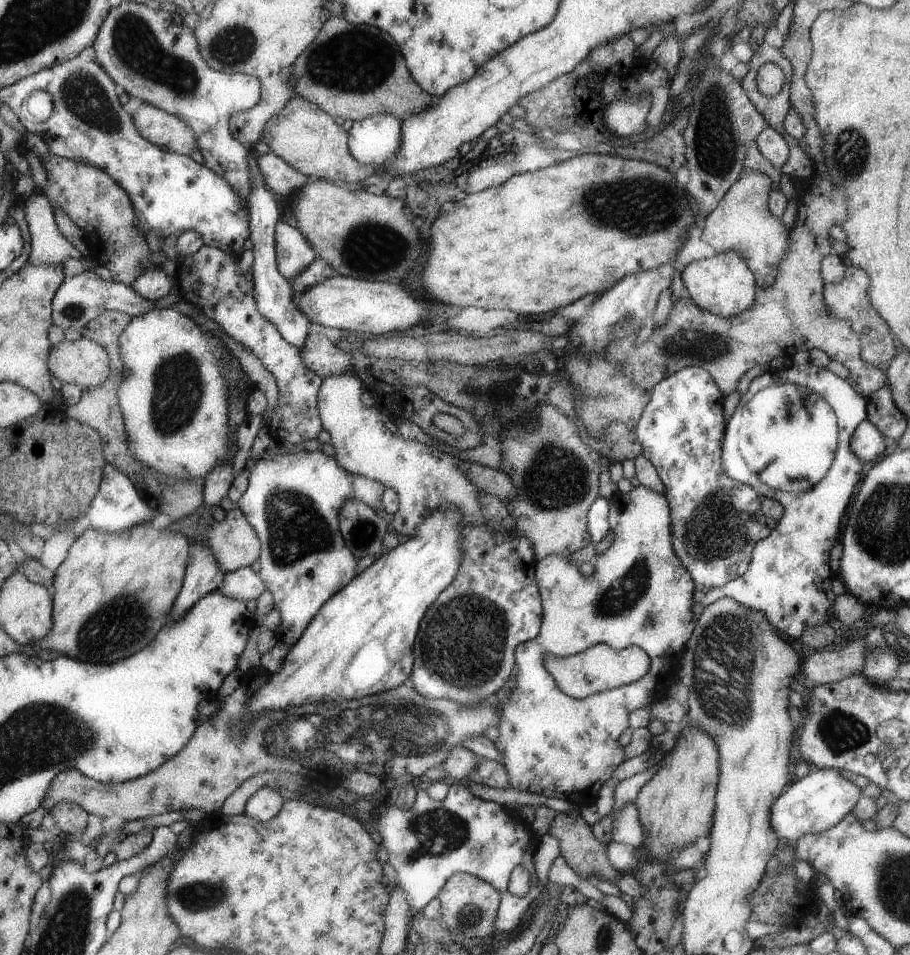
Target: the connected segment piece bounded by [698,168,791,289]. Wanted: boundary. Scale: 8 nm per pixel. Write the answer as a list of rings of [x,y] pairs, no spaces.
[[[743,168],[740,178],[721,197],[717,206],[703,218],[703,226],[700,228],[698,238],[701,242],[706,242],[712,246],[716,253],[725,251],[735,251],[747,265],[751,268],[755,278],[757,288],[768,289],[776,282],[777,270],[781,266],[782,259],[789,250],[790,242],[787,242],[787,236],[790,236],[791,230],[785,228],[779,218],[769,214],[768,196],[771,188],[771,180],[758,171]]]

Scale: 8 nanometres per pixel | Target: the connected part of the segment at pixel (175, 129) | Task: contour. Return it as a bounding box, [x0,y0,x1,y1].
[134,102,198,156]

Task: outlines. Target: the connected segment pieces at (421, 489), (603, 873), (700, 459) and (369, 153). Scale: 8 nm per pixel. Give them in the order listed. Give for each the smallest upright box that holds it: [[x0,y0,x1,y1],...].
[[316,369,483,537],[549,812,620,883],[634,366,769,588],[348,113,401,167]]

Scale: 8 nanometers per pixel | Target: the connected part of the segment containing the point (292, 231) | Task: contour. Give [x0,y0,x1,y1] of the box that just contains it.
[276,222,316,280]

